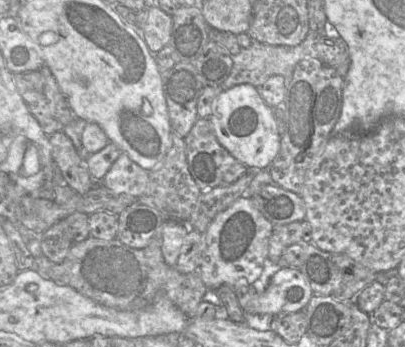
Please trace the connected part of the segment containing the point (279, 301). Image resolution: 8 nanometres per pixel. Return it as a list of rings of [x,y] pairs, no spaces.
[[[281,267],[272,274],[265,290],[255,298],[255,313],[274,316],[304,310],[313,295],[310,283],[300,269]]]

